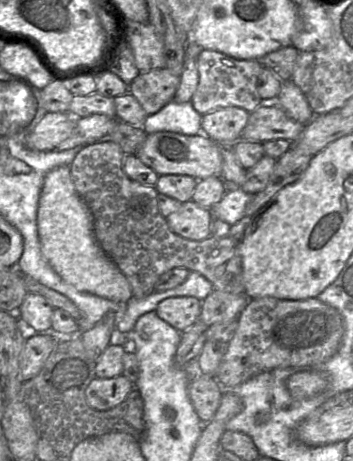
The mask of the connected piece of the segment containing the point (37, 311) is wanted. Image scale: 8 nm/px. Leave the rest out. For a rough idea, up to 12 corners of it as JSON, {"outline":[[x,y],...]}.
{"outline":[[28,293],[16,316],[27,333],[51,332],[54,308]]}

